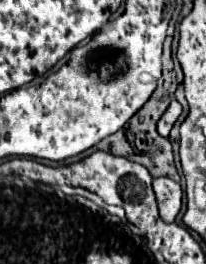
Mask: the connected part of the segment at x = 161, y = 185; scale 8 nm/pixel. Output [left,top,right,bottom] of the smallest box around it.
[153,178,183,222]

